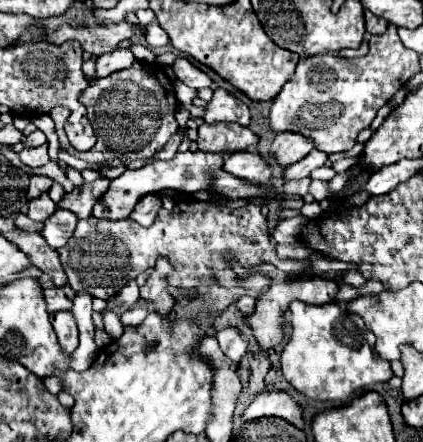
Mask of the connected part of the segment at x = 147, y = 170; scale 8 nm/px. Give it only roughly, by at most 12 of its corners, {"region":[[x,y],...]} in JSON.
{"region":[[179,152],[111,180],[93,216],[121,220],[165,190],[211,184],[221,154]]}

